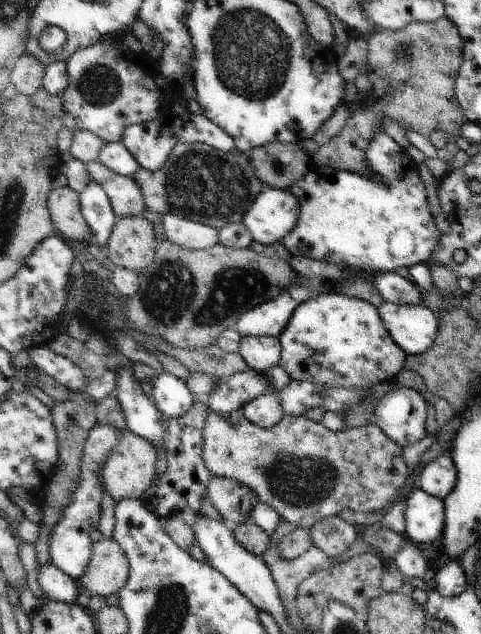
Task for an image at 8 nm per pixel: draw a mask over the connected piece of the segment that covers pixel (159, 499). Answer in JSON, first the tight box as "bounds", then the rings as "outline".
{"bounds":[140,399,213,526],"outline":[[[204,399],[195,400],[192,408],[184,416],[171,418],[167,422],[166,447],[167,468],[164,474],[155,476],[151,486],[144,490],[140,502],[148,512],[153,512],[162,521],[168,518],[178,518],[184,524],[192,526],[196,516],[202,516],[201,498],[206,495],[206,489],[213,477],[206,468],[203,458],[203,428],[211,410]]]}

